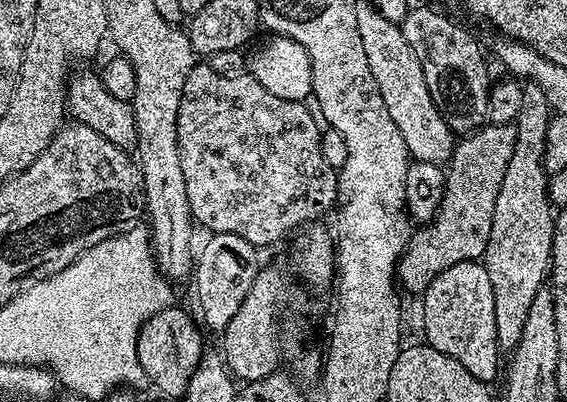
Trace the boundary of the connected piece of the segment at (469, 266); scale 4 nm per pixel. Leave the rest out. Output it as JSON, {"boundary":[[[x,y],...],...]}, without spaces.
{"boundary":[[[465,260],[456,266],[448,266],[421,293],[422,328],[426,331],[425,343],[432,345],[440,354],[456,358],[468,374],[487,382],[499,379],[496,313],[493,306],[491,279],[482,262]]]}

